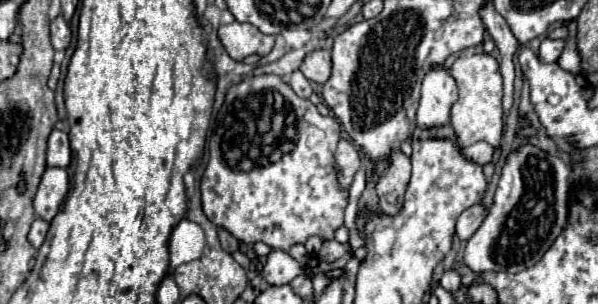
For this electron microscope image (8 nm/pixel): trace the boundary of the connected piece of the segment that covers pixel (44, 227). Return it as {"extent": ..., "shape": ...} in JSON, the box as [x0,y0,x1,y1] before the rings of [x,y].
{"extent":[29,219,49,247],"shape":[[[35,219],[33,225],[31,225],[31,231],[29,231],[29,241],[33,247],[41,247],[43,241],[45,241],[45,233],[49,231],[49,223],[43,221],[43,219]]]}

